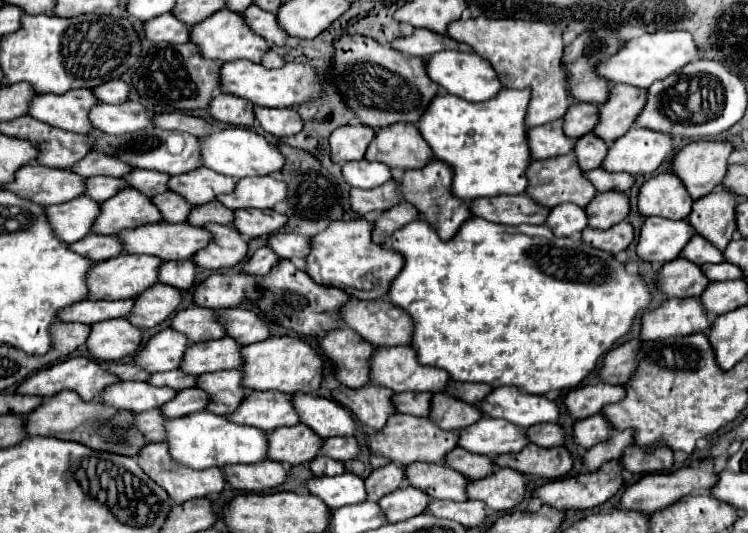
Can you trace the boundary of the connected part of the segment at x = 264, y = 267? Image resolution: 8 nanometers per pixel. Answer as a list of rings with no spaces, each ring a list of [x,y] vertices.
[[[260,247],[258,251],[254,251],[254,255],[242,265],[242,273],[246,275],[266,275],[274,263],[278,263],[278,257],[268,249],[268,247]]]

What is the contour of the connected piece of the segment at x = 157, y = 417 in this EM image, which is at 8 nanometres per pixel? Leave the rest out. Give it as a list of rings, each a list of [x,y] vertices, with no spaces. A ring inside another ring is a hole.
[[[156,409],[134,413],[134,427],[138,429],[138,433],[144,435],[144,439],[148,443],[156,443],[156,441],[164,439],[166,431],[162,431],[162,423],[164,423],[164,417]]]

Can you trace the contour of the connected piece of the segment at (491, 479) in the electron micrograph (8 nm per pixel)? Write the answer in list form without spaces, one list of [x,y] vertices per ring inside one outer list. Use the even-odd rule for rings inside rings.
[[[496,469],[484,479],[470,481],[466,487],[468,499],[482,501],[488,509],[508,511],[522,503],[526,491],[526,477],[510,469]]]

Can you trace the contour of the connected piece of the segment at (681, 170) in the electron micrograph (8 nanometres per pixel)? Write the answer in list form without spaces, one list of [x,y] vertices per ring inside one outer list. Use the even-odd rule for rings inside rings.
[[[696,141],[690,143],[686,147],[682,147],[670,161],[670,169],[674,175],[678,175],[678,179],[682,179],[688,195],[692,199],[700,199],[708,193],[712,193],[714,189],[718,189],[722,185],[722,177],[726,175],[726,167],[728,167],[728,155],[732,153],[732,145],[730,143],[722,143],[722,141]]]

